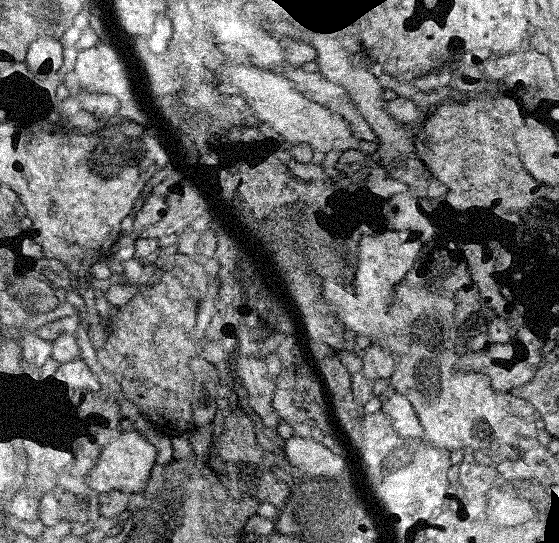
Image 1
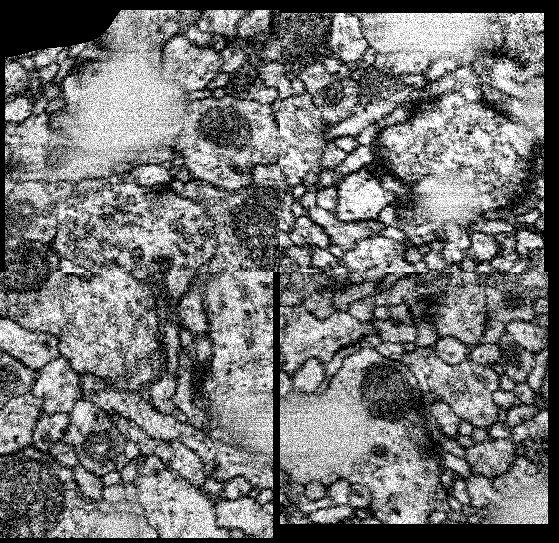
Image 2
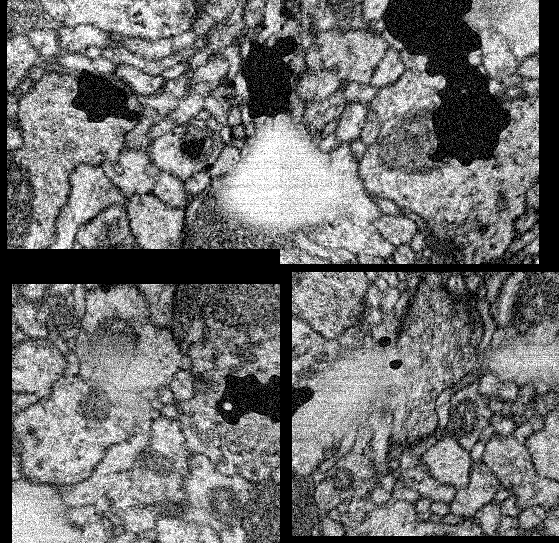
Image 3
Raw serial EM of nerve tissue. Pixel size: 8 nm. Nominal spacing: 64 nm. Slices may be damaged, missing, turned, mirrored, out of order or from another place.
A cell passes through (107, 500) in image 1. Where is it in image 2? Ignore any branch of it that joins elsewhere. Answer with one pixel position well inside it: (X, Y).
(326, 199)

